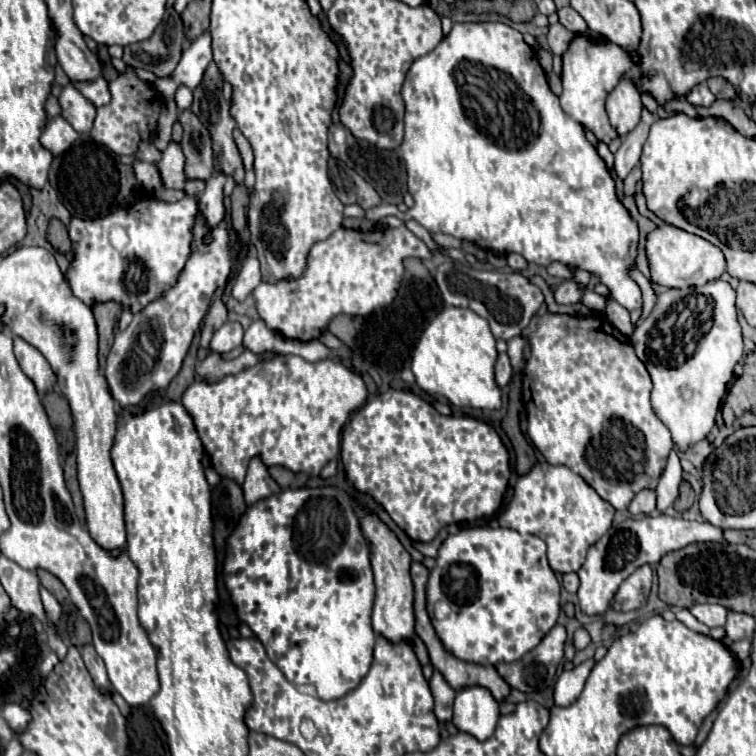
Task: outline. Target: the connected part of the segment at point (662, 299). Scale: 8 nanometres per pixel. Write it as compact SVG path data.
M717 279L703 287L661 293L651 315L635 329L631 343L651 375L651 405L669 429L675 449L683 453L691 445L707 439L727 385L733 379L733 367L743 357L733 287Z

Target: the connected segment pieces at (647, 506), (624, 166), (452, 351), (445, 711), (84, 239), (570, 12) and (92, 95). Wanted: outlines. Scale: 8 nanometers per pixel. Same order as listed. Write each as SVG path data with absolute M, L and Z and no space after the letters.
M641 491L635 495L635 499L629 503L629 513L631 515L649 515L655 511L655 491Z
M643 109L643 115L641 115L641 121L639 125L623 137L623 143L619 147L619 151L615 153L615 171L621 179L627 177L627 173L639 165L639 157L641 157L641 149L643 149L643 143L649 135L649 127L651 123L655 121L655 117Z
M445 307L423 331L419 345L413 353L413 375L417 379L417 385L433 395L447 397L453 405L459 407L473 407L473 409L501 409L501 395L503 389L495 383L495 361L497 361L497 349L495 349L495 337L491 335L487 319L475 315L471 309L461 307Z
M433 671L433 677L429 679L431 693L435 697L435 715L439 721L451 721L451 711L453 711L453 699L455 691L449 687L449 683L443 679L439 671Z
M185 195L177 203L139 197L131 209L119 209L95 221L73 217L69 237L73 241L75 261L65 275L73 295L89 307L95 301L119 301L137 313L137 307L145 307L175 285L191 251L195 215L197 203Z
M563 7L557 11L559 13L559 21L573 33L583 33L587 29L585 19L573 9L573 7Z
M99 77L97 81L91 83L75 83L75 87L95 105L107 105L111 103L111 93L109 93L109 85L103 77Z

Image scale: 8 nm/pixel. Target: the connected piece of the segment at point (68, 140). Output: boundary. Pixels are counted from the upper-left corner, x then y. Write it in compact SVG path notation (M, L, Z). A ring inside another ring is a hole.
M59 115L53 117L43 135L41 135L41 143L53 153L53 155L61 155L63 151L67 151L67 147L71 147L71 143L77 139L77 131Z

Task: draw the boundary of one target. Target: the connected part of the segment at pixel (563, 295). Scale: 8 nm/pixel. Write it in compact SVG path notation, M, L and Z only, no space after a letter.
M563 281L557 289L555 289L555 301L561 305L569 305L569 303L579 303L583 295L583 289L577 287L577 283L573 281Z

